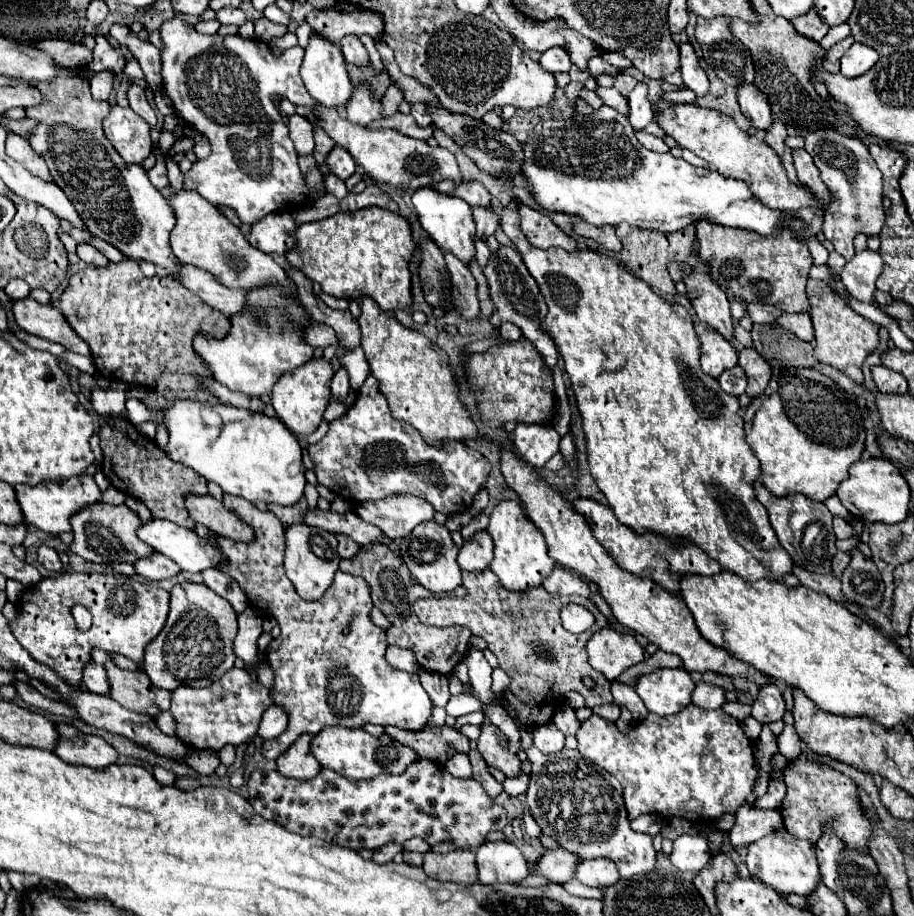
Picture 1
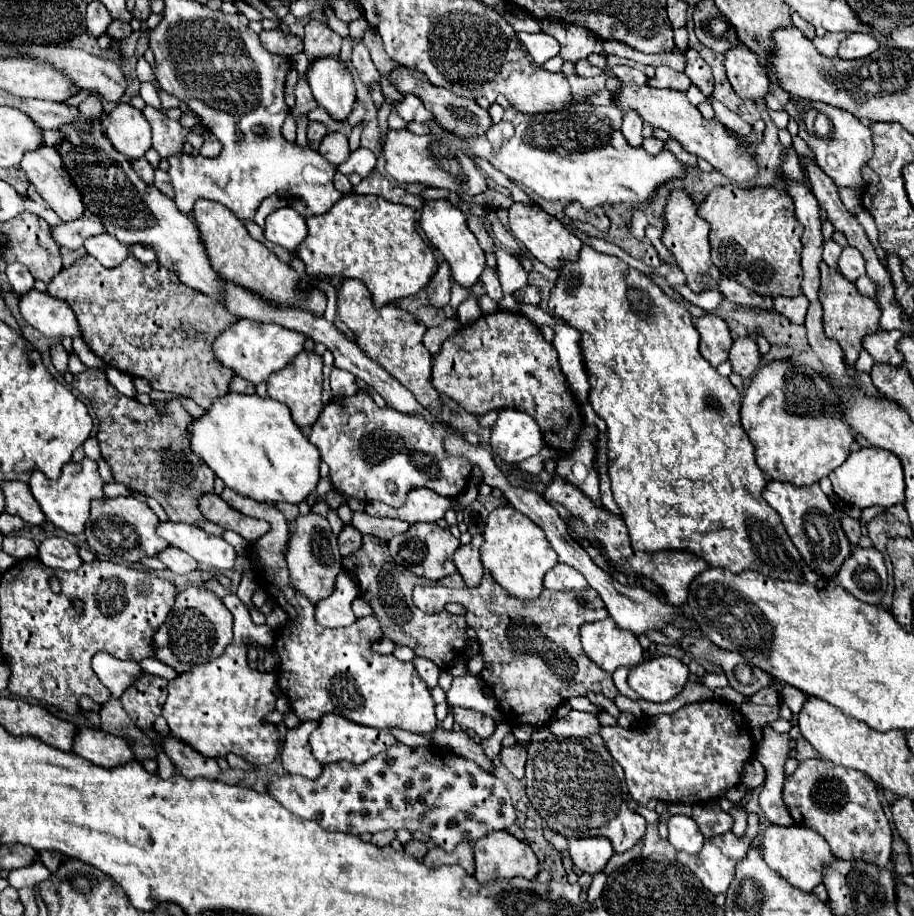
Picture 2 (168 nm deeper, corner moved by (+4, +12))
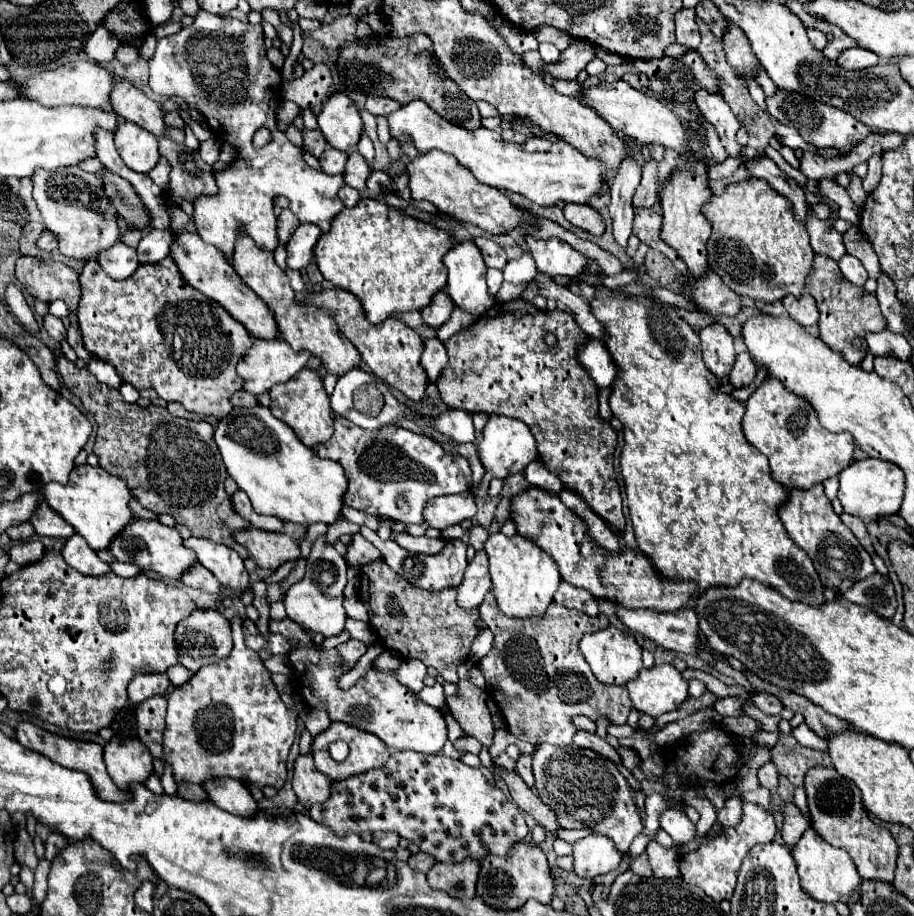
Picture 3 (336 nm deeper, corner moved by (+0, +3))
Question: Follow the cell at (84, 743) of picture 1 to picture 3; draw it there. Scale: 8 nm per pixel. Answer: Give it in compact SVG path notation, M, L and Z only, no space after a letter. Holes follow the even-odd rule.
M113 736L103 752L107 772L119 788L127 788L131 782L143 784L153 772L153 758L139 740Z

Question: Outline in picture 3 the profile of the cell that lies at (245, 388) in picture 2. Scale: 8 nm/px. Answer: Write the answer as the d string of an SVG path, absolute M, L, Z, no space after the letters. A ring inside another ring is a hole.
M239 390L239 392L235 392L233 396L231 396L231 404L233 406L253 406L253 404L257 404L257 398L253 396L253 394L249 394L249 392L245 392L245 390Z

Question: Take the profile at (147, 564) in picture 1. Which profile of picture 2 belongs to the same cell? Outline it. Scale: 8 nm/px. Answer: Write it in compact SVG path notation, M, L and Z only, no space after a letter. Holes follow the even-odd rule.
M167 547L167 549L159 555L159 559L161 559L171 571L175 571L175 573L191 573L191 571L197 571L197 569L199 569L199 563L197 563L191 555L187 555L185 551L181 551L181 549L177 549L177 547Z

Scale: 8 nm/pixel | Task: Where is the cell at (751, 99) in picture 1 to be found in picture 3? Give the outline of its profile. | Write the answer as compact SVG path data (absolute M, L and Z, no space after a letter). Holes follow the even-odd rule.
M729 24L723 36L723 48L727 54L727 62L741 80L757 80L757 72L761 68L757 56L753 56L751 44L741 28Z

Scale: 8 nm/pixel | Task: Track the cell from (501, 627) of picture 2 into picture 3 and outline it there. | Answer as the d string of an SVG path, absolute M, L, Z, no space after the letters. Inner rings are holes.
M489 592L479 606L481 620L489 626L489 630L495 634L493 648L487 656L483 656L477 664L481 674L487 680L487 694L493 698L493 702L501 708L503 718L507 720L507 728L513 736L519 740L531 742L531 744L555 744L555 746L569 746L573 742L573 734L577 732L575 726L571 726L573 714L585 714L591 720L597 720L599 716L609 716L613 724L625 724L631 704L629 704L629 692L625 686L613 686L613 684L601 684L593 672L589 672L589 664L585 664L585 658L579 650L579 640L587 632L597 632L609 626L609 618L605 614L599 616L585 616L583 612L569 610L561 604L549 604L545 616L533 616L529 620L513 620L511 616L505 616L497 608L497 600L493 600L493 592Z

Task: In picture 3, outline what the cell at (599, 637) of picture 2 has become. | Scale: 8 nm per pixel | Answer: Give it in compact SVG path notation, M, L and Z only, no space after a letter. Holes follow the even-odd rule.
M607 626L605 630L599 630L595 634L585 634L579 642L579 650L589 662L595 678L605 684L627 684L629 680L637 678L639 670L643 668L641 646L635 642L635 636L615 626Z

